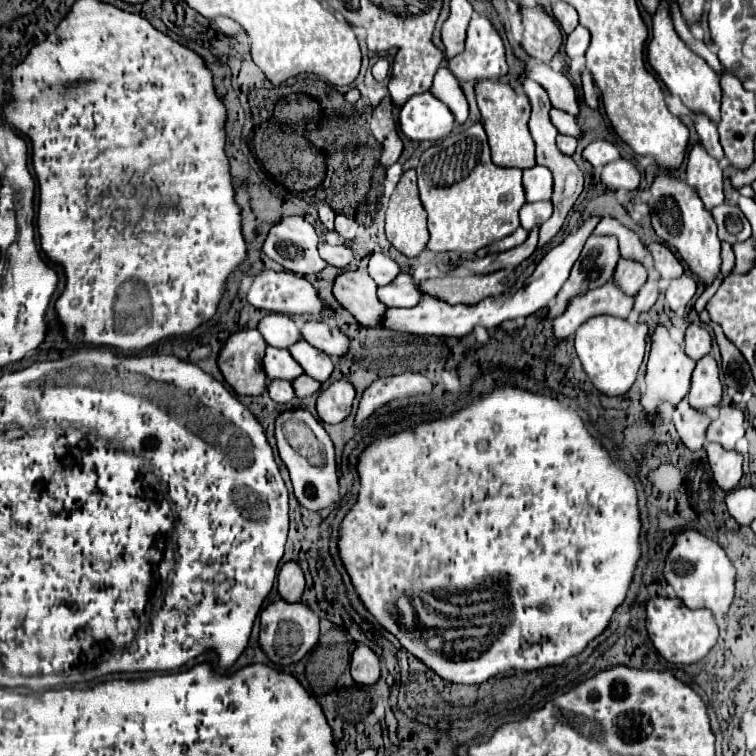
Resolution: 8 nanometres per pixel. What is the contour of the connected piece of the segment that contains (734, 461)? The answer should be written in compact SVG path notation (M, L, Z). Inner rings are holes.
M707 444L705 452L707 452L711 474L713 474L713 480L717 482L717 486L725 492L735 490L743 476L743 470L741 470L743 456L733 450L727 452L727 450L719 448L719 444Z

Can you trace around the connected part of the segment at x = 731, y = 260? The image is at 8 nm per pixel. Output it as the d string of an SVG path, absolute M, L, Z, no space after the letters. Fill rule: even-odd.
M723 242L723 252L721 252L721 258L723 258L721 272L723 272L723 276L729 276L729 274L733 272L733 268L735 268L735 254L733 254L733 248L731 248L727 242Z

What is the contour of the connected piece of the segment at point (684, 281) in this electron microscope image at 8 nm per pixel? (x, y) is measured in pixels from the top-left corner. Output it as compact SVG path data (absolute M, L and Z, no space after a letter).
M683 274L683 276L675 278L675 280L671 280L669 288L665 290L665 298L667 298L671 308L687 306L691 302L695 290L697 290L697 280L693 276L689 276L689 274Z

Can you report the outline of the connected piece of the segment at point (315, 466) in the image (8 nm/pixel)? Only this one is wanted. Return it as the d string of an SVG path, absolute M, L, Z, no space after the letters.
M287 410L277 416L275 440L279 456L291 474L297 502L309 512L319 512L329 504L333 504L339 496L339 476L337 476L335 448L323 424L307 410Z

